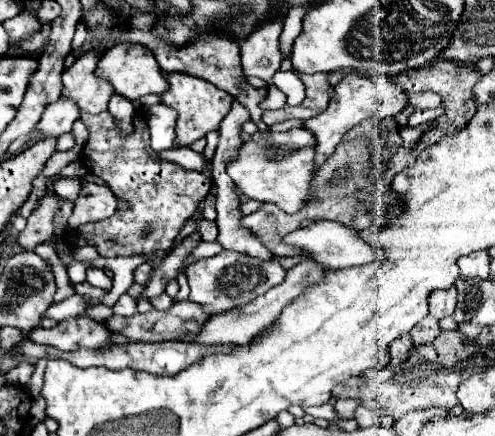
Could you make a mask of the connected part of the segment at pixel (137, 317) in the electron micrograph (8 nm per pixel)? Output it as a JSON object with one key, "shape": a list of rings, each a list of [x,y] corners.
{"shape":[[[175,302],[173,308],[169,310],[149,310],[145,314],[133,314],[133,316],[113,316],[105,322],[105,326],[111,332],[119,332],[123,336],[127,336],[131,342],[163,342],[163,340],[181,340],[181,336],[185,332],[199,332],[201,324],[205,324],[205,320],[209,320],[211,316],[207,316],[203,312],[203,308],[199,308],[199,304],[195,302]]]}

